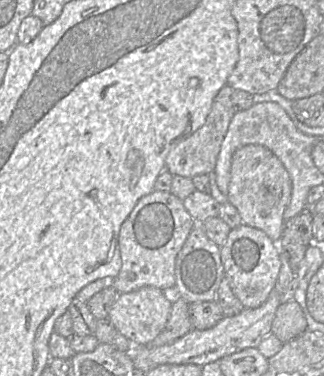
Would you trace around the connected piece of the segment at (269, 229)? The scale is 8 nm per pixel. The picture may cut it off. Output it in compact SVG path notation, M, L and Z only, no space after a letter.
M244 145L232 155L226 195L238 211L242 224L262 230L274 243L279 242L284 212L291 198L291 179L282 162L262 145Z

